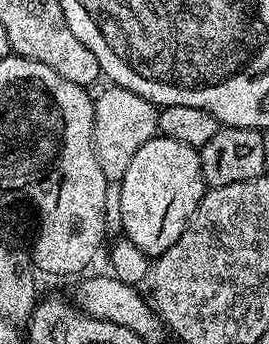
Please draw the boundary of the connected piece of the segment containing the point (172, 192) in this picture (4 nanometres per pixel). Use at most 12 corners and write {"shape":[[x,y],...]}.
{"shape":[[164,135],[131,159],[115,205],[156,259],[207,186],[200,152]]}

